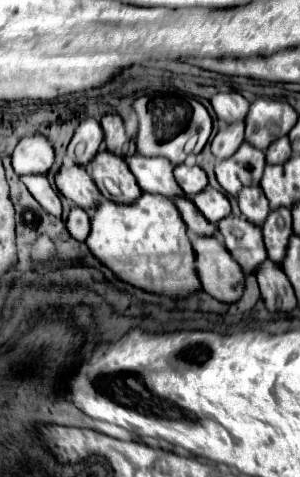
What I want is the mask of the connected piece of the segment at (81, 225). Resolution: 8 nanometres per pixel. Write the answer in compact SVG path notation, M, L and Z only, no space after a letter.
M74 206L68 214L68 220L66 220L66 226L68 226L68 232L76 238L76 240L86 240L88 238L88 232L90 232L90 218L88 218L88 212Z

